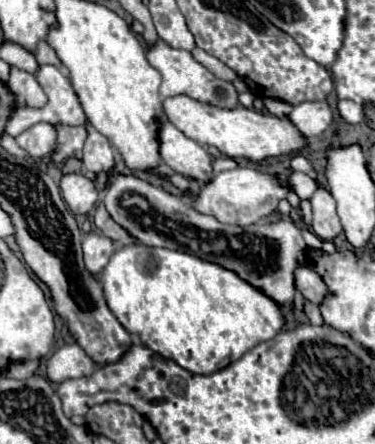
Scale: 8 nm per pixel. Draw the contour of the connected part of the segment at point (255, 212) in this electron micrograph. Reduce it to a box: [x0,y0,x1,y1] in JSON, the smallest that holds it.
[188,168,292,226]

